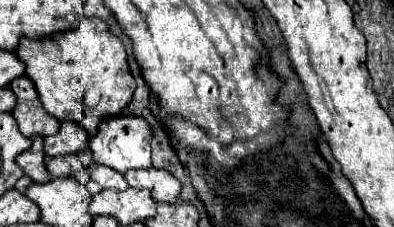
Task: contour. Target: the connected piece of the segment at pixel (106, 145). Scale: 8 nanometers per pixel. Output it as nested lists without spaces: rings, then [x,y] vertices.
[[[134,115],[108,117],[100,123],[98,133],[90,139],[92,161],[96,161],[96,165],[112,167],[122,175],[130,169],[148,169],[152,167],[150,143],[152,143],[152,129],[142,117],[134,117]]]

